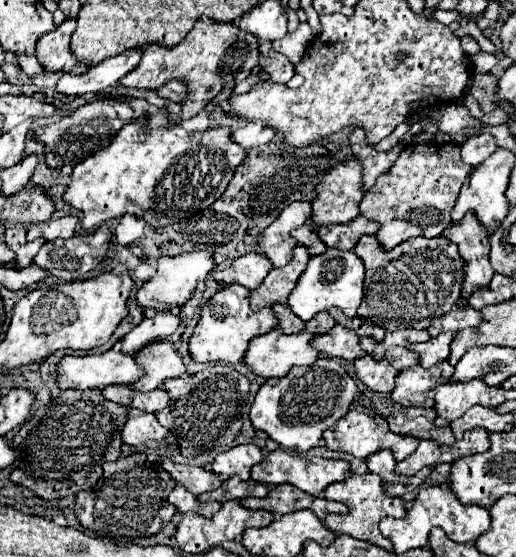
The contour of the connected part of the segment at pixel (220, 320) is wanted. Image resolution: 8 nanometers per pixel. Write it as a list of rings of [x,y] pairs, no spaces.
[[[231,284],[219,290],[213,298],[209,298],[201,306],[199,322],[189,338],[189,354],[195,362],[237,364],[243,360],[249,340],[255,336],[263,336],[273,328],[275,328],[275,316],[271,316],[271,308],[251,312],[249,290],[239,284]]]

